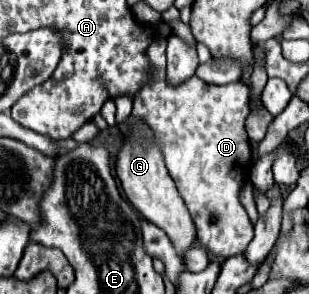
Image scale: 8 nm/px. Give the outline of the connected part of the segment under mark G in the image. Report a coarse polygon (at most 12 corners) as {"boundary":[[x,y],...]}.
{"boundary":[[141,128],[115,168],[123,192],[183,258],[193,220]]}

